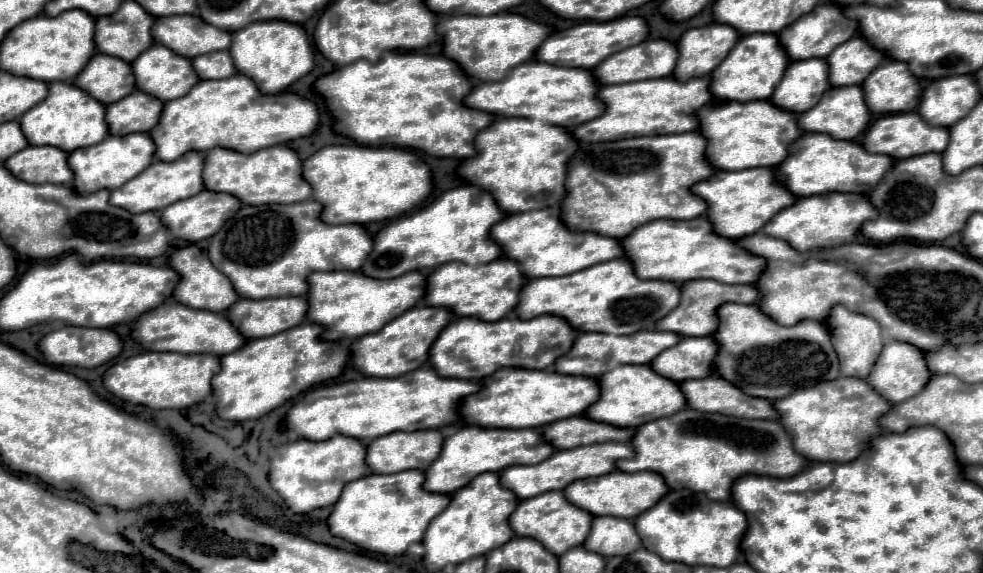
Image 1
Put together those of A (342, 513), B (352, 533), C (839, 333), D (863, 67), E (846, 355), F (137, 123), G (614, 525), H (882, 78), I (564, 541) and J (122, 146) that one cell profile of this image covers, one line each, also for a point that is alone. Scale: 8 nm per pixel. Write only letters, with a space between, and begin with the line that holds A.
A B
C E
D
F
G
H
I
J

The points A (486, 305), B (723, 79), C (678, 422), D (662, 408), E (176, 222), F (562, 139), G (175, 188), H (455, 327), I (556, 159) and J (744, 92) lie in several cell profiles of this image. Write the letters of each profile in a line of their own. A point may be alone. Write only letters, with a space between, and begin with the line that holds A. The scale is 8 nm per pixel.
A
B J
C
D
E
F I
G
H

